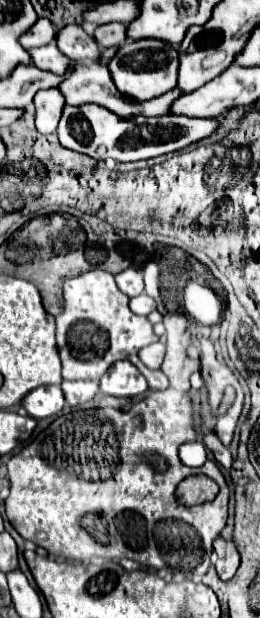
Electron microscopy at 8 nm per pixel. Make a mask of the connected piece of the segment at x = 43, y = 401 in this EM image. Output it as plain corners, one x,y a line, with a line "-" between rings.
47,385
47,387
37,387
31,393
25,395
23,407
33,419
45,419
63,409
63,391
61,387

